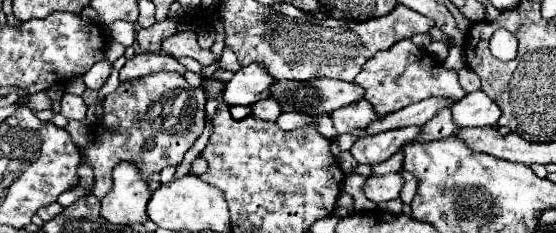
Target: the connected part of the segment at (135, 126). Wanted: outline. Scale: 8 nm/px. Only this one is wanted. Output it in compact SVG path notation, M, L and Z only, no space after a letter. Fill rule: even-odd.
M151 73L135 81L121 81L117 91L103 99L103 115L95 125L93 141L83 149L81 163L91 165L95 175L91 195L95 195L101 201L111 191L111 169L121 161L133 163L143 179L149 179L153 173L159 173L169 165L177 167L205 127L205 101L205 91L201 87L189 85L185 77L179 73Z

